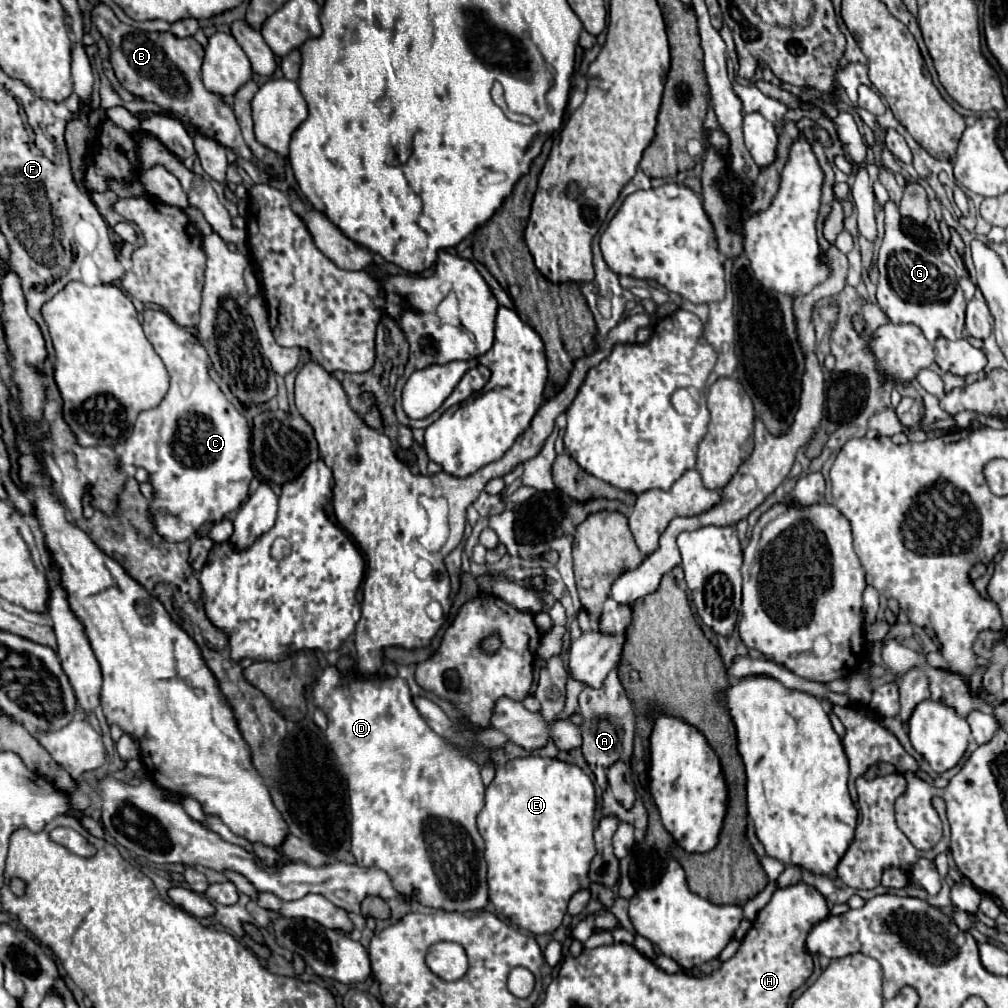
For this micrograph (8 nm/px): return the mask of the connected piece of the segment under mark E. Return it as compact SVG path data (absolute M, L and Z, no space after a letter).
M527 756L515 758L495 772L485 794L485 806L477 816L477 826L485 840L489 900L501 916L533 934L551 934L561 926L571 896L577 890L589 888L589 864L595 856L593 812L593 782L575 764Z

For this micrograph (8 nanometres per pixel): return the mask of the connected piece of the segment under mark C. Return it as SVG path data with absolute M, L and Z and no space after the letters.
M145 310L145 312L143 312L143 330L145 330L147 340L153 344L155 352L161 356L161 360L163 360L169 376L171 376L171 386L169 386L169 392L165 394L163 402L161 402L157 408L145 410L145 412L141 412L141 414L137 416L133 434L127 438L127 442L115 446L115 452L117 452L117 456L119 456L121 466L133 464L133 466L141 466L141 468L145 468L145 470L149 472L149 480L151 480L151 484L153 484L153 488L155 488L155 500L151 502L151 512L153 512L153 524L155 524L157 532L161 532L161 536L165 536L165 540L169 540L169 542L191 540L191 538L195 538L197 532L203 530L209 522L219 522L219 520L223 520L229 512L237 510L237 508L247 500L247 496L249 496L249 484L251 484L251 480L253 480L253 476L255 476L255 468L253 468L253 460L251 460L251 424L249 424L249 420L247 420L245 410L241 408L241 404L239 404L239 402L231 402L231 400L223 394L223 390L219 388L219 384L211 378L211 374L209 374L209 370L211 370L211 360L209 360L209 354L207 354L205 346L201 344L201 340L199 340L197 336L193 336L189 330L185 330L183 326L179 326L179 324L177 324L167 312L163 312L163 310Z

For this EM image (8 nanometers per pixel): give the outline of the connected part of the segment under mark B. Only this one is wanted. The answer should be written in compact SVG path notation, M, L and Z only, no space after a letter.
M107 4L93 8L93 22L99 28L101 36L107 40L111 50L111 64L119 82L133 94L143 100L159 104L163 110L175 116L187 116L189 124L207 138L219 142L225 148L231 148L237 156L247 162L257 164L251 148L243 142L239 124L235 120L233 108L215 92L209 92L201 82L201 62L203 46L193 38L179 38L171 32L145 32L129 24L123 24Z

